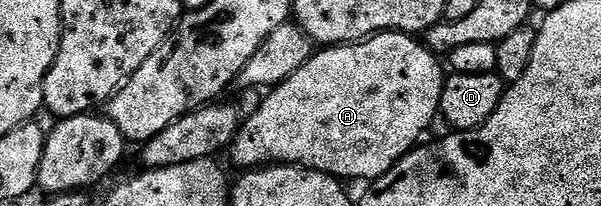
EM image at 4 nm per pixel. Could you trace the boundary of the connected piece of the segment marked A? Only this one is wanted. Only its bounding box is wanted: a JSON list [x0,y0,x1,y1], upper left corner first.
[231,31,447,183]

